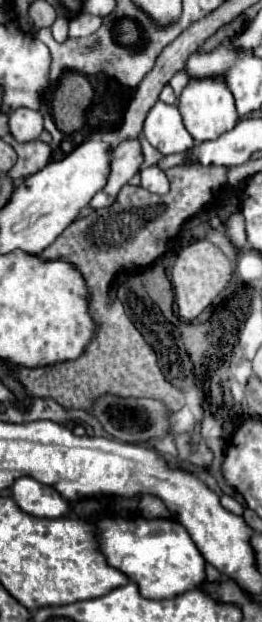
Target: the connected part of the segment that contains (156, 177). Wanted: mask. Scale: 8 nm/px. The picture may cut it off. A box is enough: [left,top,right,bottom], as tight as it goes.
[140,165,170,193]

